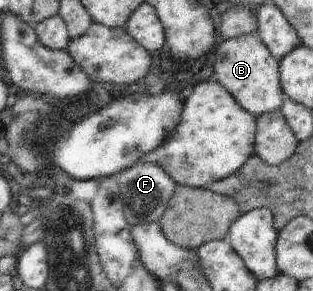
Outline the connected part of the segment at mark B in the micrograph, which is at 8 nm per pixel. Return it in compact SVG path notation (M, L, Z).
M250 33L224 41L212 58L212 69L216 80L228 89L236 102L258 118L280 109L286 99L279 81L279 61L256 33Z

